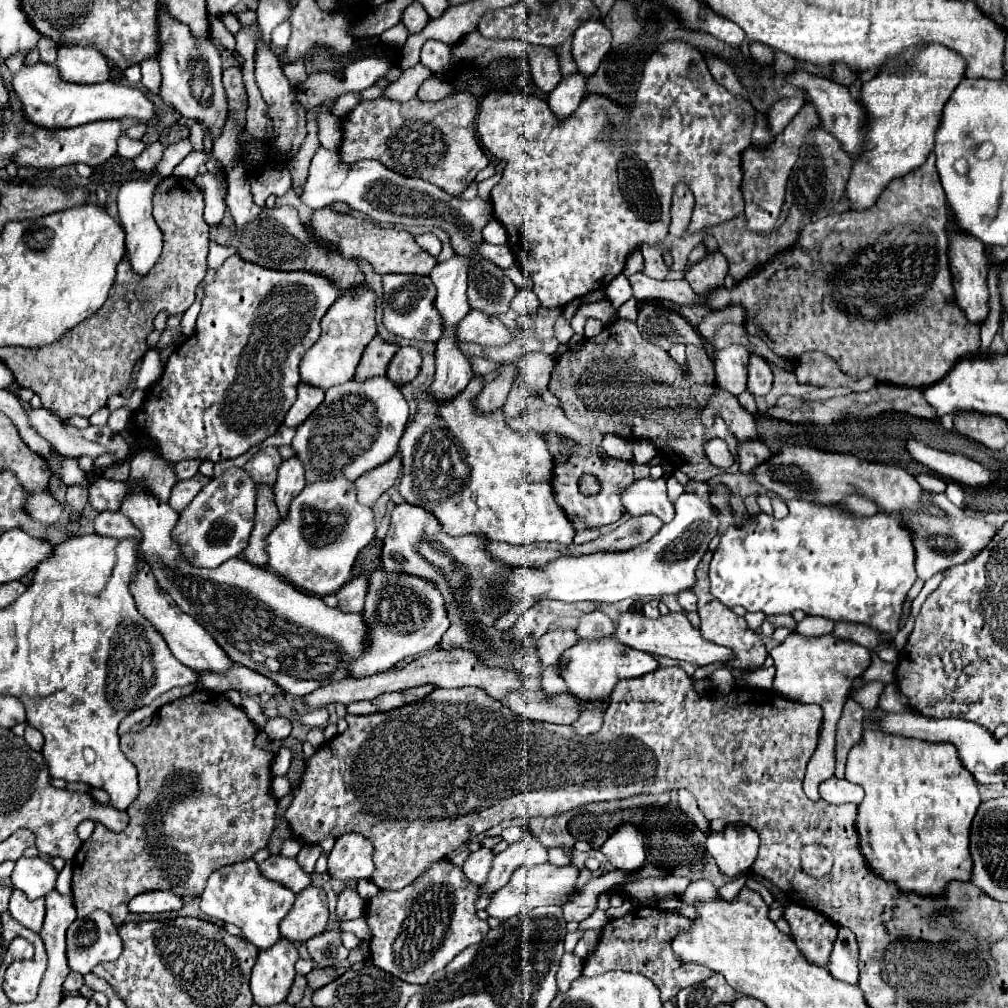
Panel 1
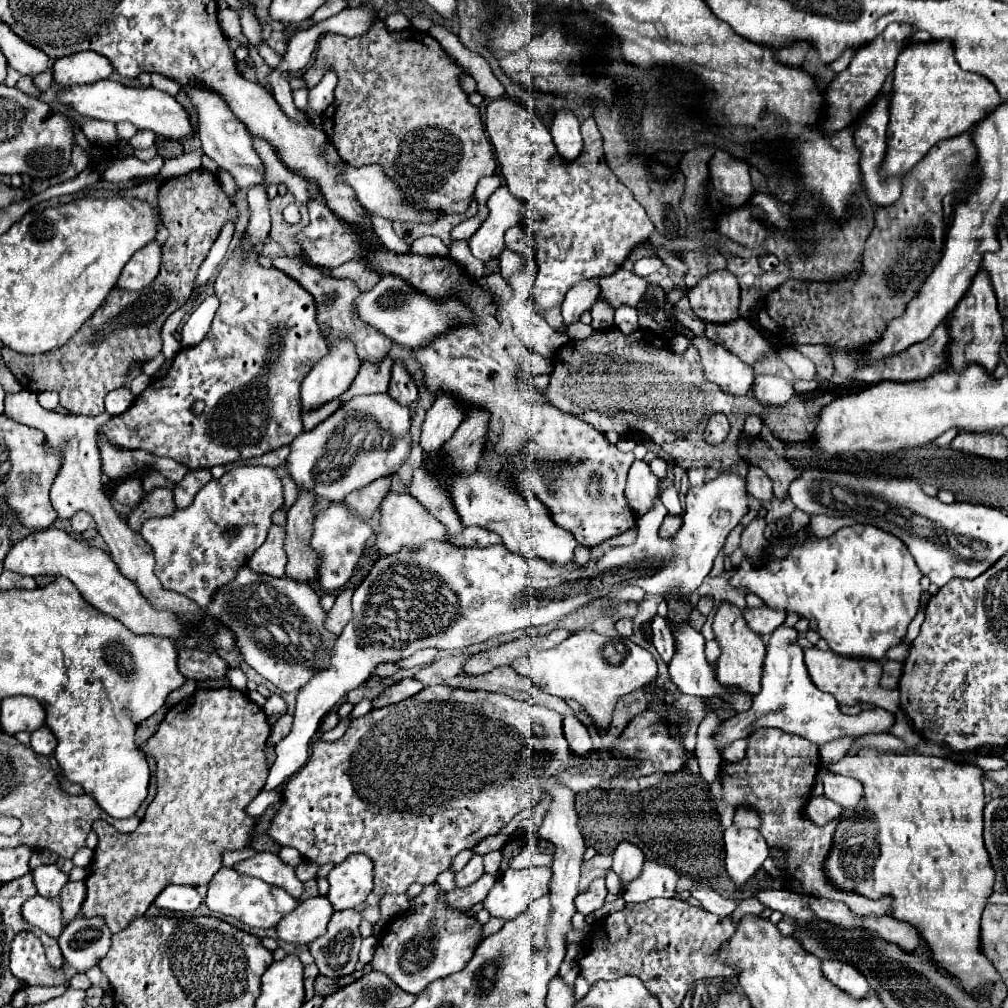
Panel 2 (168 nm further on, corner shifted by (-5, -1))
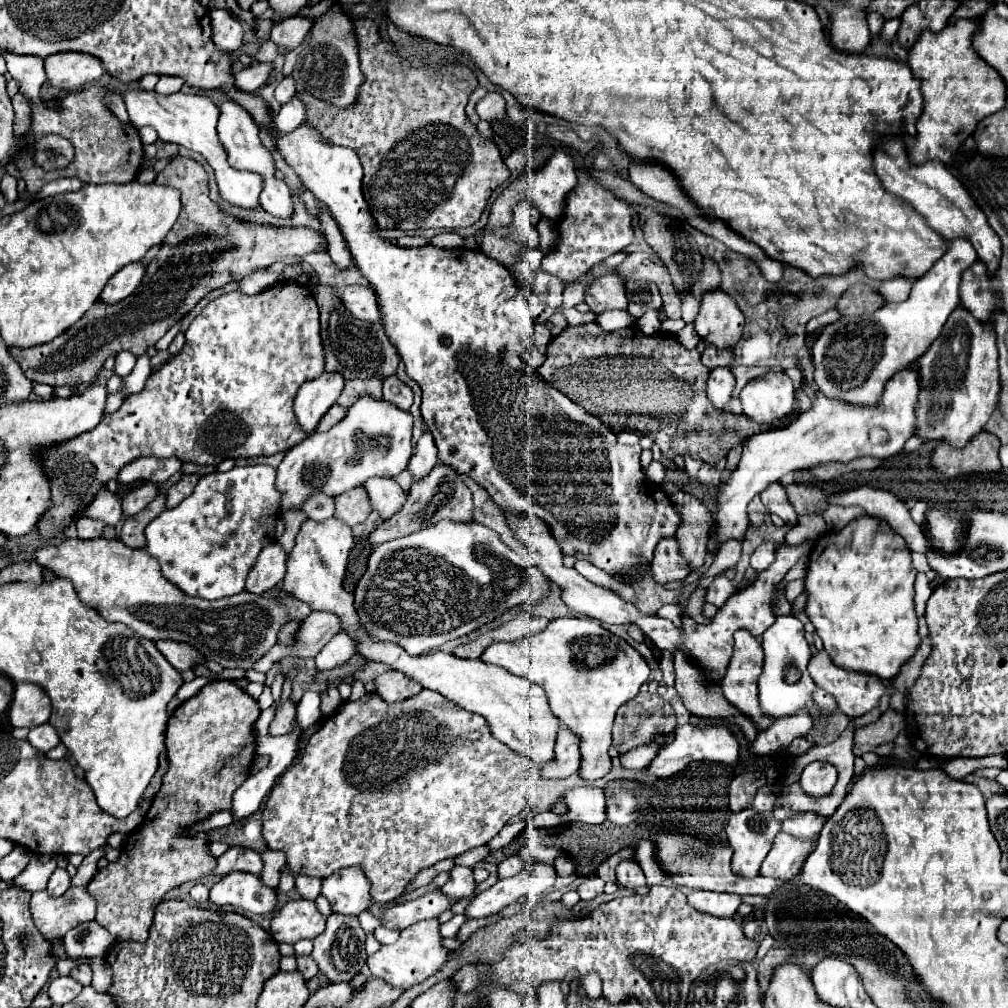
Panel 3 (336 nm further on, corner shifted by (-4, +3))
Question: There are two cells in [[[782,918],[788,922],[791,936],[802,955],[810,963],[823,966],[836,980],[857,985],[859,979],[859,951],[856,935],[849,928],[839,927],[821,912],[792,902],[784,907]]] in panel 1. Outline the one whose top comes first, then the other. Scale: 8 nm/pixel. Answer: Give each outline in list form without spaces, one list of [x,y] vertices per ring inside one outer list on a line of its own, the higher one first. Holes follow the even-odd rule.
[[[792,902],[784,907],[782,918],[788,922],[791,936],[810,963],[825,967],[836,941],[839,926],[821,912]]]
[[[839,927],[826,970],[836,980],[857,985],[859,979],[859,951],[856,935],[849,928]]]

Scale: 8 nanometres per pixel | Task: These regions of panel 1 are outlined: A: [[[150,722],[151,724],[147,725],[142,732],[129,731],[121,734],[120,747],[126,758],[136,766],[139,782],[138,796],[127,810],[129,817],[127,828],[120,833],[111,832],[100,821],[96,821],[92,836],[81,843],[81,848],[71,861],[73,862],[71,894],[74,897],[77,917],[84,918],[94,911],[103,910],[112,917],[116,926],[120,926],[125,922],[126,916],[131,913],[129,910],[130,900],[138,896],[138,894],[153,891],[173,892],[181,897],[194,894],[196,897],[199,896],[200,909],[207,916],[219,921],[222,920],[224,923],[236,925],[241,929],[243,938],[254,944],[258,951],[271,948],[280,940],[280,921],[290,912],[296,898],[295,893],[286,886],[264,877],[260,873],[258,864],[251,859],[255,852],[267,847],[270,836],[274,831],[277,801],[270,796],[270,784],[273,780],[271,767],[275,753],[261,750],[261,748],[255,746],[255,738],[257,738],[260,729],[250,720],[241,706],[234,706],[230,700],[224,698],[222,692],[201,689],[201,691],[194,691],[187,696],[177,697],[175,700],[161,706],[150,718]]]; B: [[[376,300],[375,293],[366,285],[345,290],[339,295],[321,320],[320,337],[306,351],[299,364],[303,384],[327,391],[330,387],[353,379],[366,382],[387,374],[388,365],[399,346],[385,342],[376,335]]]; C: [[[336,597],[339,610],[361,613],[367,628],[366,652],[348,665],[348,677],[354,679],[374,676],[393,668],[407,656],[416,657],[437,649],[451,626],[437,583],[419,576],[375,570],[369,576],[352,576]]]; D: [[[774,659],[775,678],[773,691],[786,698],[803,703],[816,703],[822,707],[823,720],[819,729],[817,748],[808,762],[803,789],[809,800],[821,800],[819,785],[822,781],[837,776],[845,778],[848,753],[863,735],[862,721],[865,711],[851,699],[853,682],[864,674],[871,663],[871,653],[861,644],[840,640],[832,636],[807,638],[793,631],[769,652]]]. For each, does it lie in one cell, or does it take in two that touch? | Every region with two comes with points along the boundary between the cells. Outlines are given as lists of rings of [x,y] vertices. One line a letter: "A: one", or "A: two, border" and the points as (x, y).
A: two, border (251, 859), (222, 865), (215, 869), (207, 877), (199, 897)
B: two, border (377, 335), (363, 349), (355, 367), (354, 378)
C: two, border (367, 576), (365, 595), (361, 613)
D: two, border (850, 698), (843, 704), (836, 722), (833, 750), (834, 775)

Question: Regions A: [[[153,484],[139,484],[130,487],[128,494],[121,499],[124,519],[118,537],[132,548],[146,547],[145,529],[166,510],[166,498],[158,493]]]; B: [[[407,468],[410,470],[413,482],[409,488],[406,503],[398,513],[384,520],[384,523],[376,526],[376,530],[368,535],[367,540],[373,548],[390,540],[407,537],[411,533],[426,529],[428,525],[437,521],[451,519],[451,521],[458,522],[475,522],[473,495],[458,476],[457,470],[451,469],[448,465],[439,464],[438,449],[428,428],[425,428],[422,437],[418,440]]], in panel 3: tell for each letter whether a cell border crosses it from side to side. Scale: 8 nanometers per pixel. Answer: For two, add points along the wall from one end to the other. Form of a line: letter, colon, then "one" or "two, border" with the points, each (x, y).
A: two, border (159, 493), (139, 512), (124, 518)
B: two, border (438, 464), (428, 475), (419, 480), (413, 480)

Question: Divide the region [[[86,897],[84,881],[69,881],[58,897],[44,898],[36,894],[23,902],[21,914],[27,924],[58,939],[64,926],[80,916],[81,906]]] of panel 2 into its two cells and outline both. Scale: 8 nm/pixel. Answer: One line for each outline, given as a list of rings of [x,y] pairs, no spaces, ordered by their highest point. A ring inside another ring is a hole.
[[[69,881],[59,893],[60,909],[62,911],[63,925],[67,926],[71,920],[80,916],[81,906],[86,897],[84,881]]]
[[[36,894],[23,902],[21,909],[23,920],[44,931],[46,935],[58,939],[63,932],[63,918],[60,898],[44,898]]]

